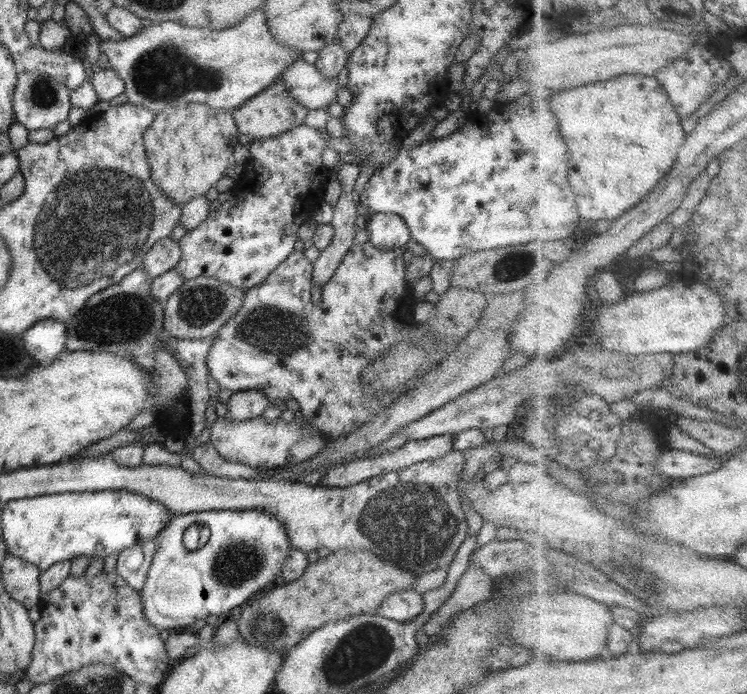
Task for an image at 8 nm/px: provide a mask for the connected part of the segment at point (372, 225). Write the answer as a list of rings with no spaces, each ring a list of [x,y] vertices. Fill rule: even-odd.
[[[376,213],[365,226],[372,247],[388,251],[404,248],[412,236],[404,219],[396,214]]]

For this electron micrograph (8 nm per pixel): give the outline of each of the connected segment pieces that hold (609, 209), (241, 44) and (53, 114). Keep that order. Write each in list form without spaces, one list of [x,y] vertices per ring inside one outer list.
[[[626,74],[604,82],[574,88],[550,100],[562,126],[562,134],[572,148],[571,185],[580,202],[582,218],[613,222],[642,203],[679,162],[679,152],[687,142],[679,109],[657,76]]]
[[[263,8],[245,16],[236,26],[226,29],[192,28],[171,20],[151,23],[131,38],[117,41],[101,39],[99,50],[108,58],[110,68],[125,82],[124,94],[128,100],[132,104],[144,106],[154,114],[170,106],[190,103],[207,104],[214,110],[236,109],[276,82],[280,73],[303,53],[275,41],[268,29]]]
[[[22,72],[17,76],[13,92],[13,111],[16,121],[24,124],[27,130],[40,128],[54,129],[56,124],[68,119],[71,104],[68,94],[70,88],[43,72]]]

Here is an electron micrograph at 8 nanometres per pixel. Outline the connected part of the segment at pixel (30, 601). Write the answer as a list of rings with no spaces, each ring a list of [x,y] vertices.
[[[6,555],[1,564],[1,579],[6,592],[26,608],[36,608],[41,602],[42,570],[19,556]]]

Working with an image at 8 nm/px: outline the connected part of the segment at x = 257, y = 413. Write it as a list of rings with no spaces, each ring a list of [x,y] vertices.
[[[248,389],[231,394],[227,404],[227,419],[250,420],[261,417],[270,406],[269,398],[262,391]]]

